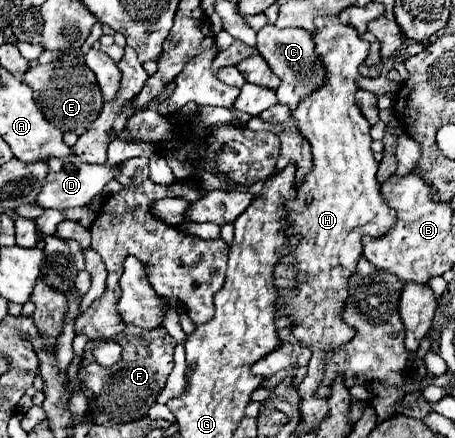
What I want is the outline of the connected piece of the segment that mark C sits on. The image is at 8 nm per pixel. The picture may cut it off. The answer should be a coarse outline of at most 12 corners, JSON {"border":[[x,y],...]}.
{"border":[[265,26],[257,50],[279,76],[281,104],[295,110],[323,62],[301,28]]}

